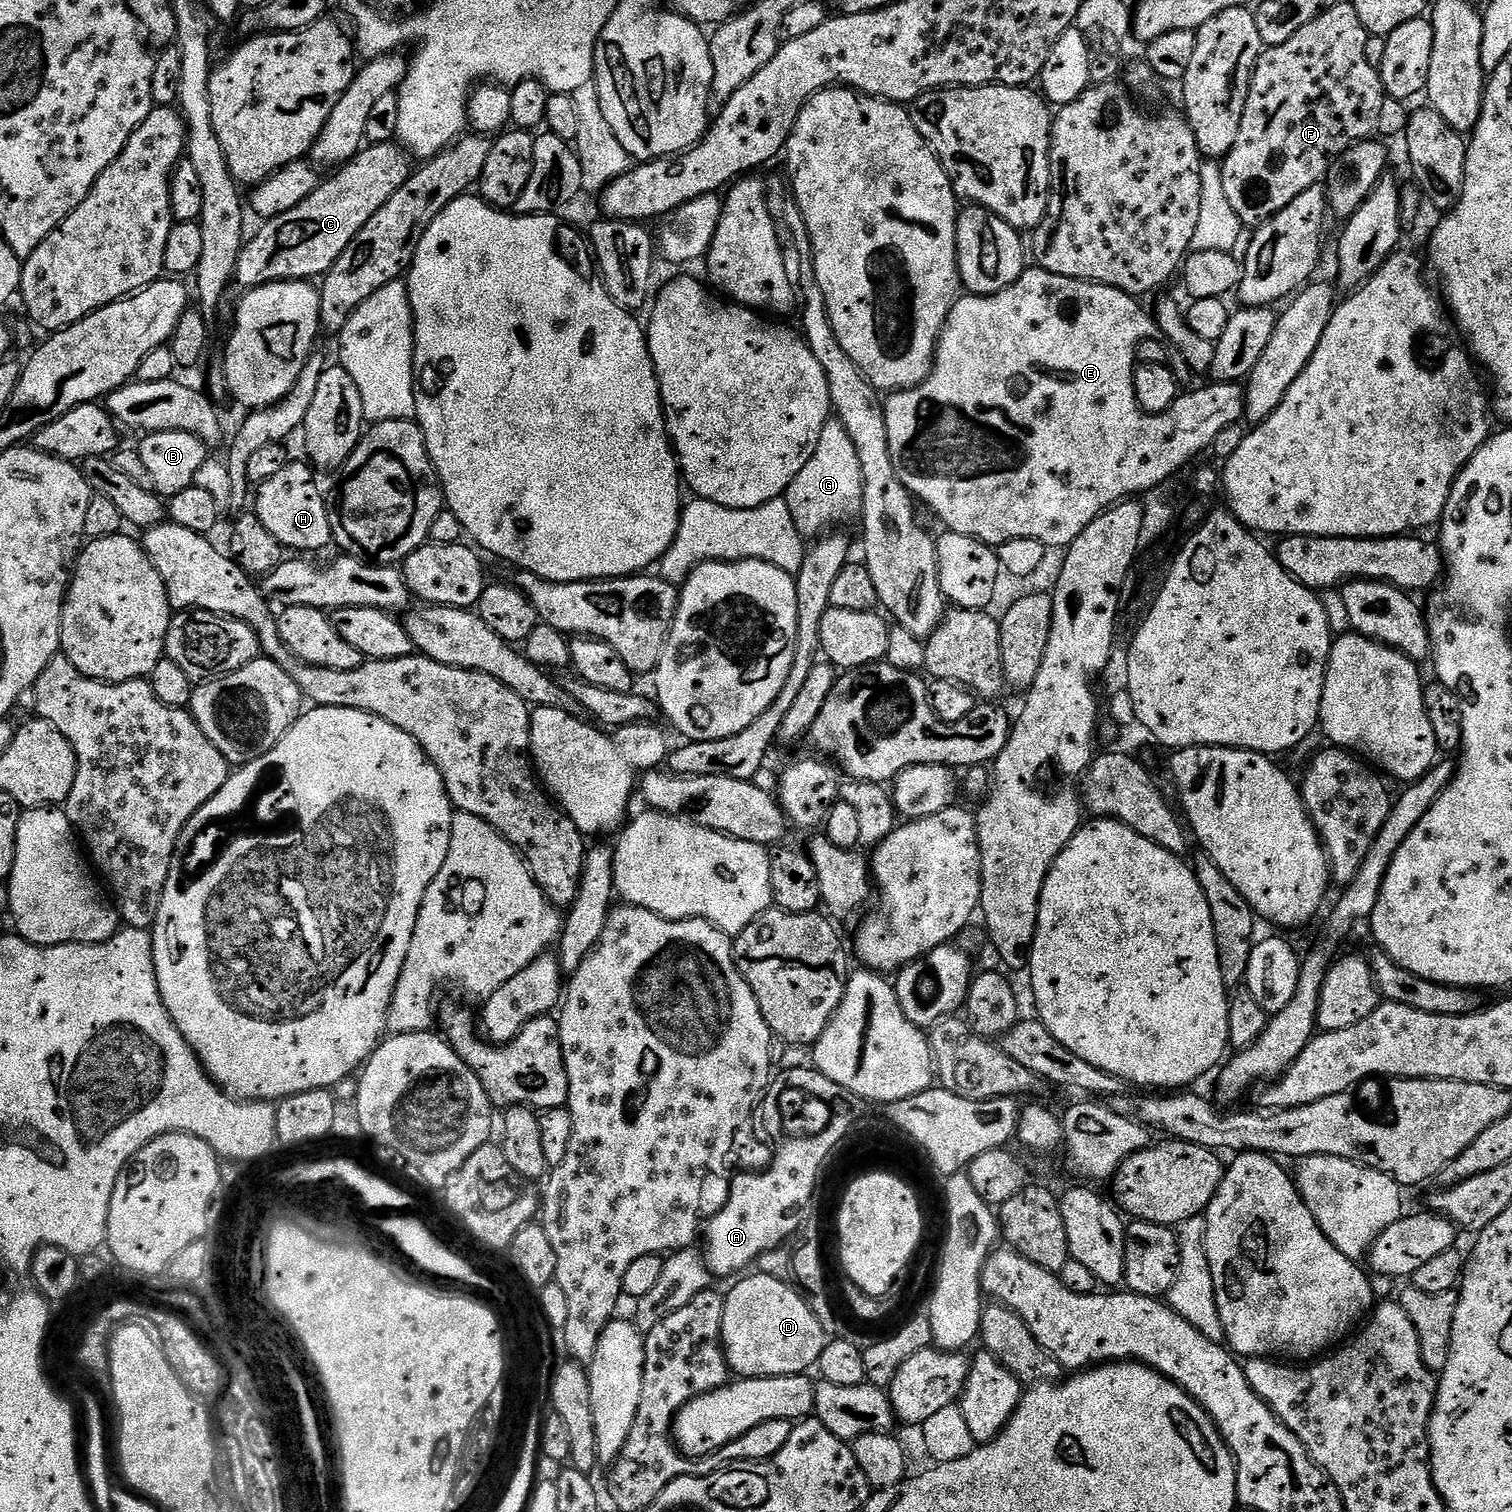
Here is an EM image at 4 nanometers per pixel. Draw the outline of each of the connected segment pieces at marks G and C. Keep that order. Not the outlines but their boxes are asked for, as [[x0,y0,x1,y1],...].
[[784,418,864,540],[235,143,414,290]]

